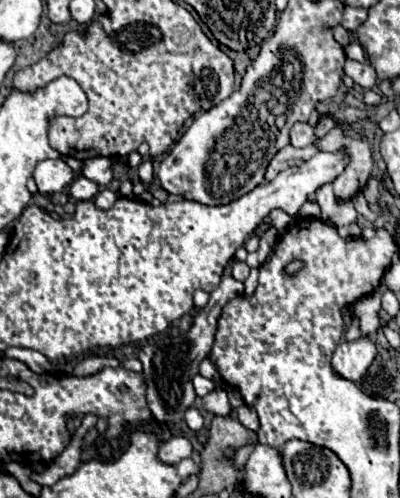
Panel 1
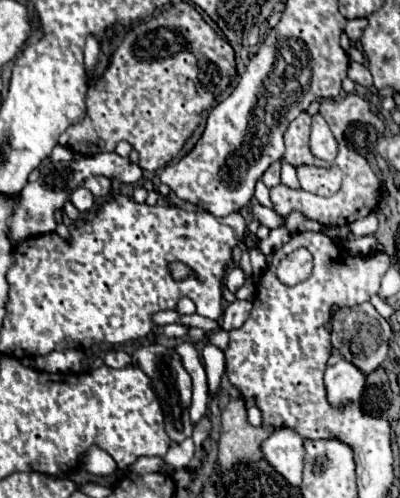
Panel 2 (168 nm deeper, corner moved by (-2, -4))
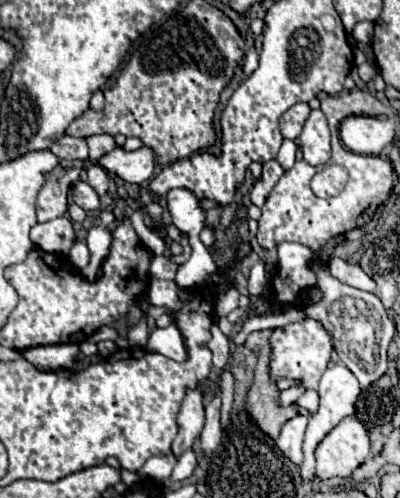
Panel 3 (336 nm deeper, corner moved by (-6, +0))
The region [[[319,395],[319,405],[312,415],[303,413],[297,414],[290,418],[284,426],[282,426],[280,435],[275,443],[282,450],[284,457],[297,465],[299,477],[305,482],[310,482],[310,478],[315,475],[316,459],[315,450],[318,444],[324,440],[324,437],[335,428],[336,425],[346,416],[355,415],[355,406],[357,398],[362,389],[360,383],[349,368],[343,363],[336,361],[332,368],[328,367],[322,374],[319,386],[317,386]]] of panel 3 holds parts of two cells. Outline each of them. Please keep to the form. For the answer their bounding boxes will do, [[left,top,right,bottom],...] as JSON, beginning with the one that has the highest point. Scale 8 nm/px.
[[297,361,362,482],[275,413,309,465]]

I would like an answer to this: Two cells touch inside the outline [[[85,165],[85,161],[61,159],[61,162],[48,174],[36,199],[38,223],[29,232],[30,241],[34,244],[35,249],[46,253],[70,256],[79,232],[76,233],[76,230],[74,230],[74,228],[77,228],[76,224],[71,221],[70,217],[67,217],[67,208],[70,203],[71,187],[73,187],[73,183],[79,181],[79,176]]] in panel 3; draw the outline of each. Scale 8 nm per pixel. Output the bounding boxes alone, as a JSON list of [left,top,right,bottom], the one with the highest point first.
[[36,159,85,223],[29,216,79,257]]

